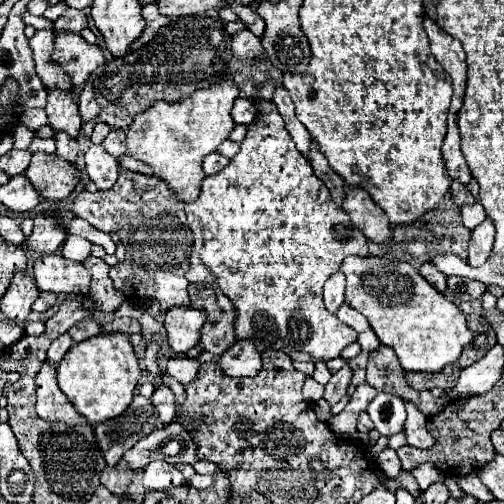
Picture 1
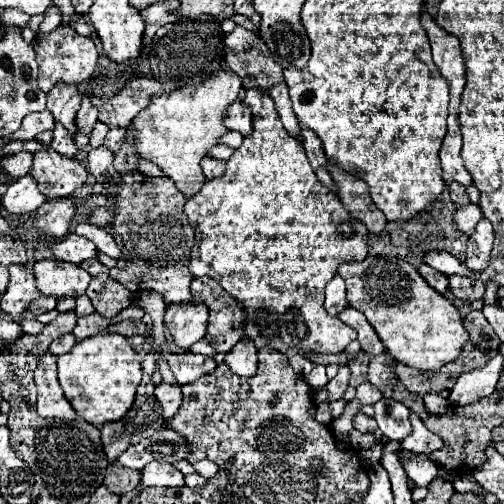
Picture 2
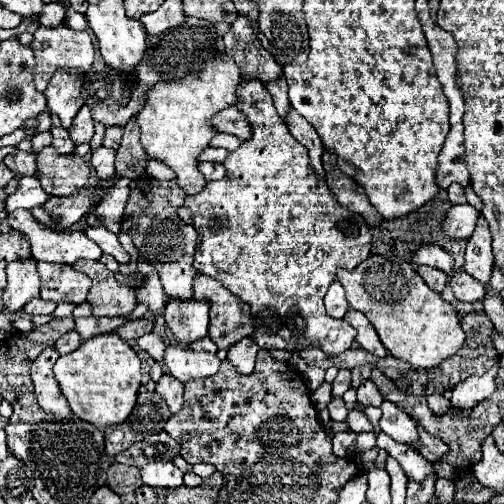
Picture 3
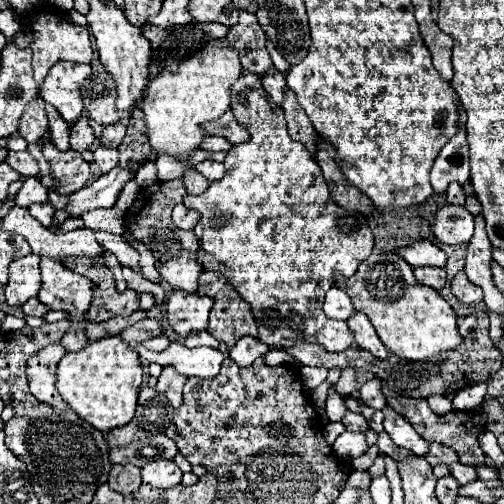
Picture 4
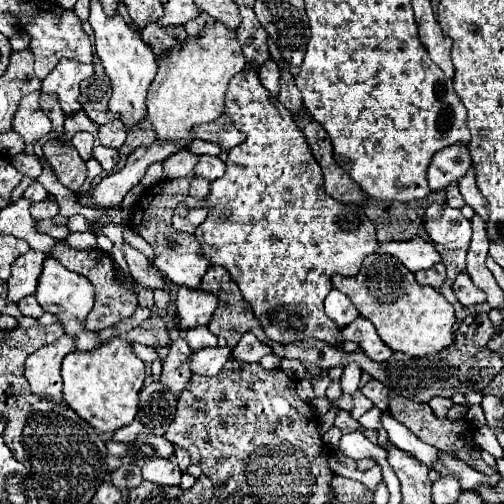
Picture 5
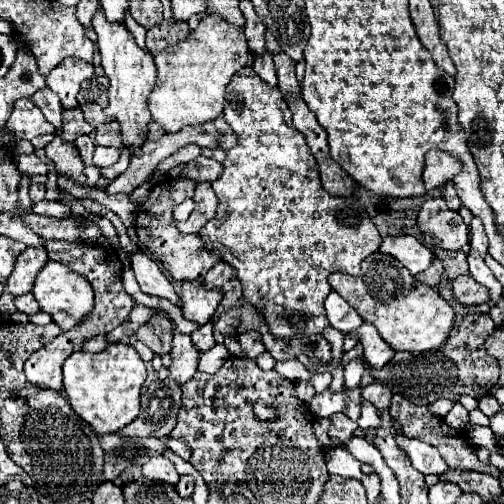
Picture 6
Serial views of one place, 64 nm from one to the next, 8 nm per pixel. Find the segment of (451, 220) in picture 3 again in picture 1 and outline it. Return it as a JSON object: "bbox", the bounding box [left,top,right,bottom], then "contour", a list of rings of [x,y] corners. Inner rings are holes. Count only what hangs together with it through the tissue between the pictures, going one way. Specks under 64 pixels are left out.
{"bbox":[460,202,486,230],"contour":[[[474,202],[474,204],[470,204],[470,206],[462,206],[460,218],[462,218],[462,224],[464,224],[468,230],[474,230],[474,228],[486,218],[486,212],[484,212],[484,208],[482,208],[480,202]]]}

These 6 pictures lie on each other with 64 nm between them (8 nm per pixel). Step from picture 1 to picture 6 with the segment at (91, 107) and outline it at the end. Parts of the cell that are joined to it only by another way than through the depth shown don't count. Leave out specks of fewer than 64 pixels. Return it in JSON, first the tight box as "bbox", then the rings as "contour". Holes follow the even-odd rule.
{"bbox":[74,136,94,166],"contour":[[[78,136],[76,142],[74,142],[80,150],[80,156],[82,156],[82,162],[86,166],[92,166],[92,154],[94,154],[94,142],[90,136]]]}

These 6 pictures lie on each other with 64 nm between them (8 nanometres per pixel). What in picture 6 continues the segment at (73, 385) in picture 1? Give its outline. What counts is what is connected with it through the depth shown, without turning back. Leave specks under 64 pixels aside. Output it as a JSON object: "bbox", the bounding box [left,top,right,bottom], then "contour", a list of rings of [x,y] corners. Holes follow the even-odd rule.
{"bbox":[64,342,146,434],"contour":[[[124,342],[110,344],[104,352],[76,352],[64,362],[64,392],[74,412],[98,434],[118,432],[138,418],[140,388],[146,380],[146,364],[138,352]]]}

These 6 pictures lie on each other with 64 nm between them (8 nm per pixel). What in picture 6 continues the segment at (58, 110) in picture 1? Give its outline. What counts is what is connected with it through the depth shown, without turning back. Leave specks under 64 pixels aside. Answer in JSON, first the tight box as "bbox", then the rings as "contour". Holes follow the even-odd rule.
{"bbox":[46,58,94,108],"contour":[[[64,58],[48,76],[46,86],[52,88],[58,96],[64,108],[78,108],[76,94],[80,92],[82,80],[88,76],[94,76],[94,68],[90,62],[76,60],[76,58]]]}

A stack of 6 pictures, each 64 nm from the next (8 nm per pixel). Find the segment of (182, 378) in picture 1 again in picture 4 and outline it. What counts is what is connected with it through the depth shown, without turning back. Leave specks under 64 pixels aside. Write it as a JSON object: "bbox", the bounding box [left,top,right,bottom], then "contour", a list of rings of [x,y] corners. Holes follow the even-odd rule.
{"bbox":[132,342,228,378],"contour":[[[172,342],[170,348],[163,352],[157,353],[148,350],[142,344],[134,344],[132,346],[138,356],[146,362],[146,364],[157,363],[160,366],[174,366],[180,374],[184,376],[200,376],[200,378],[212,378],[218,374],[224,358],[228,356],[228,352],[220,352],[216,348],[186,348],[180,342]]]}

